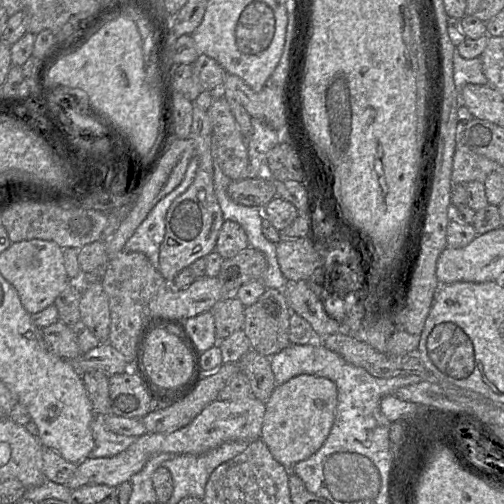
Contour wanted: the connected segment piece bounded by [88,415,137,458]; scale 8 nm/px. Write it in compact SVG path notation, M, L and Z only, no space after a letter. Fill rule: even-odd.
M95 415L91 431L95 446L88 458L112 457L126 450L137 437L116 434L106 428L105 415Z

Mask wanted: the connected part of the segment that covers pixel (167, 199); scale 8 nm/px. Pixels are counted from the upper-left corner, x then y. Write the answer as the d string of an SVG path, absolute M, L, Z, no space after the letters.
M194 156L186 169L181 183L164 196L148 213L132 236L126 241L123 250L143 253L152 265L159 268L159 249L165 235L165 217L171 203L193 183L199 167L198 156Z

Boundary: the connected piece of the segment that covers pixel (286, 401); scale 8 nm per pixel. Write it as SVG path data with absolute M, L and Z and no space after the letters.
M301 374L278 385L265 402L262 441L276 461L286 468L308 459L325 442L336 416L338 391L336 384L325 377Z

